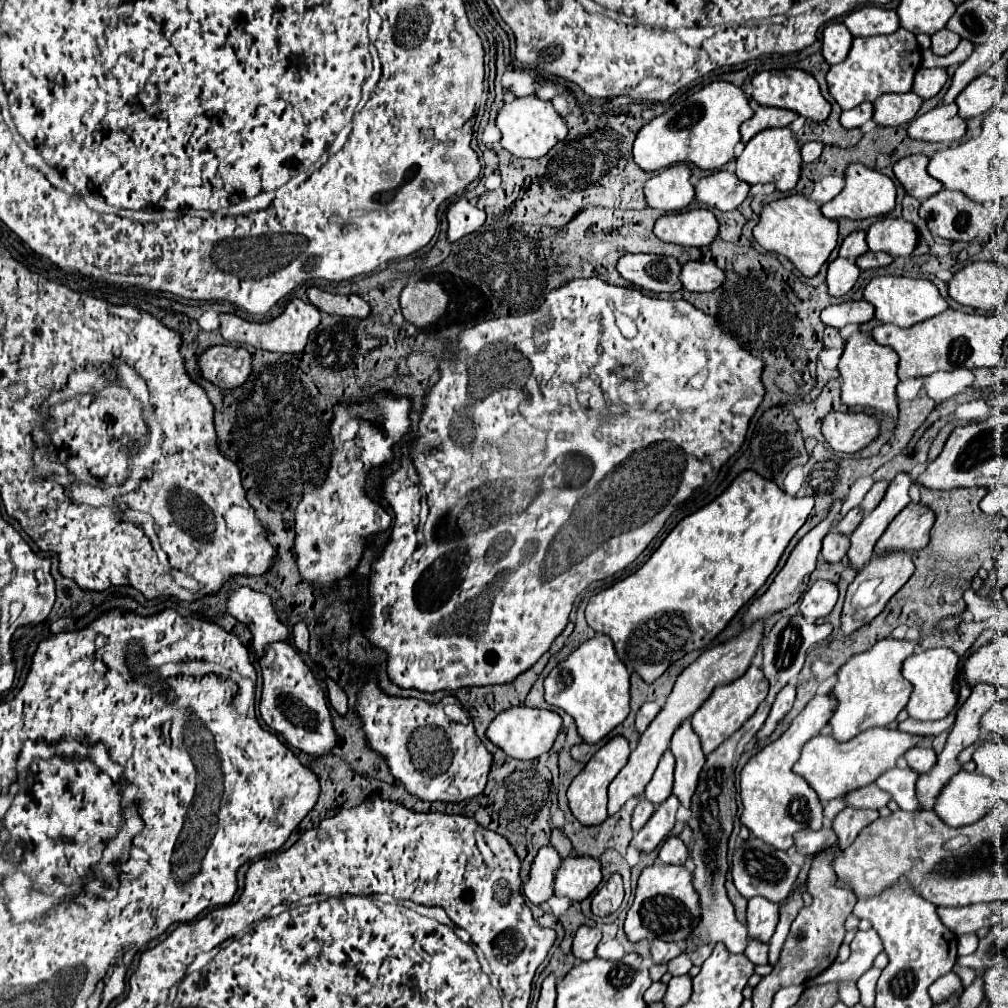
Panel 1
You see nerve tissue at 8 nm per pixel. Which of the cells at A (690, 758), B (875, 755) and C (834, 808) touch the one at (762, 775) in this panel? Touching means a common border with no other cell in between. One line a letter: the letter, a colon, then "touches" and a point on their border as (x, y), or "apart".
A: apart
B: touches (803, 776)
C: touches (823, 812)

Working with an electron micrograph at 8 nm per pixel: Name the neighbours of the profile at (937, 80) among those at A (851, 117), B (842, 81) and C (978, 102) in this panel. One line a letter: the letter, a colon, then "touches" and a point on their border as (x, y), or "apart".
A: apart
B: touches (913, 77)
C: apart

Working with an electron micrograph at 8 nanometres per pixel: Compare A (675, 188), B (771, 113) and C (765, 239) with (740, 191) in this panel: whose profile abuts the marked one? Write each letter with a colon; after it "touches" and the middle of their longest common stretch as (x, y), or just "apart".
A: touches (694, 192)
B: apart
C: apart

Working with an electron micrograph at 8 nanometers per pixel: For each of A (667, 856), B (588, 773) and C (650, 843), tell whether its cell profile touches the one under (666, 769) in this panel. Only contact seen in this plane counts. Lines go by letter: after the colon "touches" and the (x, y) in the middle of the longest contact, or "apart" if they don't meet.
A: apart
B: apart
C: touches (664, 801)

